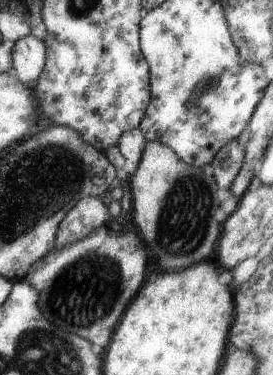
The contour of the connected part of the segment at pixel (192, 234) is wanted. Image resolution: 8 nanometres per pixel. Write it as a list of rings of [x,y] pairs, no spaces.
[[[149,141],[141,155],[137,173],[130,176],[131,221],[150,253],[165,265],[165,271],[181,271],[210,260],[222,227],[214,214],[223,197],[215,179],[199,167],[187,165],[165,145]]]

